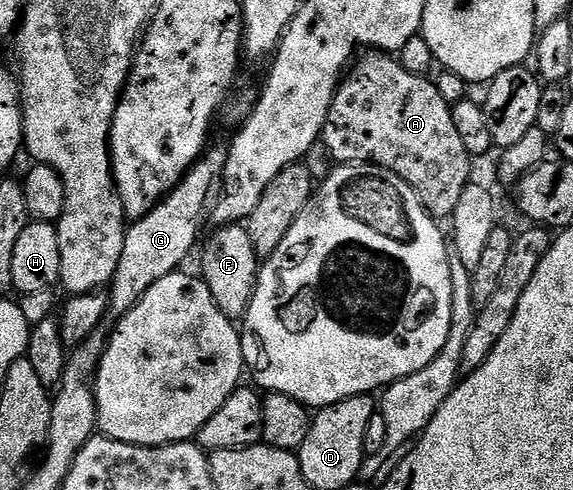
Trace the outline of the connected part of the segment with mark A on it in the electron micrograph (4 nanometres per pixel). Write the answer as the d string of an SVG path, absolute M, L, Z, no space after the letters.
M366 52L363 54L366 55L364 55L362 59L359 57L357 61L349 67L348 73L343 77L337 92L334 93L332 108L328 108L328 120L324 124L322 137L320 139L321 145L323 147L326 145L327 152L325 151L325 153L329 155L331 159L334 157L335 159L333 161L335 163L343 166L379 166L380 168L384 168L387 175L399 178L408 183L416 192L420 204L429 212L431 218L435 220L443 220L442 218L446 218L446 220L453 219L454 213L456 212L456 203L460 200L460 192L464 192L464 188L471 185L472 182L472 178L470 178L472 159L470 153L464 148L464 143L460 141L460 136L456 132L456 124L452 124L451 103L446 102L444 96L440 96L437 81L420 74L408 72L398 63L397 57L391 56L386 52Z

